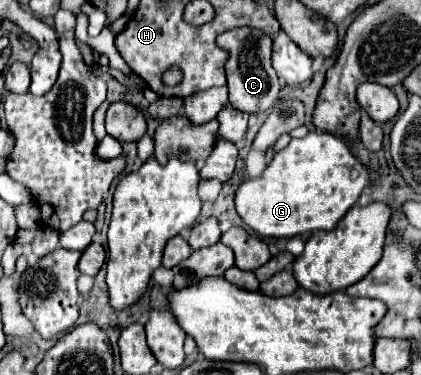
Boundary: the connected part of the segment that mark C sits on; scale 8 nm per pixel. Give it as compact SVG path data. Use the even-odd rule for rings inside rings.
M240 27L222 33L216 43L230 53L226 63L226 77L228 77L228 103L244 113L258 113L266 111L274 105L280 93L280 83L276 71L272 67L272 39L264 37L262 31L252 31L250 27Z

